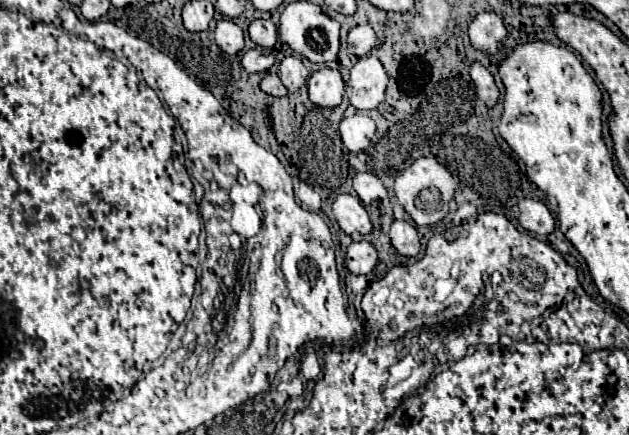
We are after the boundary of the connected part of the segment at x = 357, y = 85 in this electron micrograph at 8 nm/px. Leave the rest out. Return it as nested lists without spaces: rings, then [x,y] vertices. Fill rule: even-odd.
[[[364,55],[350,69],[350,103],[360,111],[374,109],[382,103],[386,85],[388,75],[380,59],[374,55]]]

